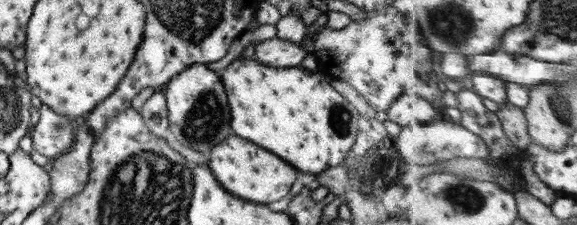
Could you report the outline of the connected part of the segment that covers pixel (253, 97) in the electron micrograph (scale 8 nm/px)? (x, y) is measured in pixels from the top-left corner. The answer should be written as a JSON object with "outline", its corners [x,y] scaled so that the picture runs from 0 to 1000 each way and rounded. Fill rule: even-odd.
{"outline":[[[412,253],[380,324],[380,347],[388,378],[399,476],[402,591],[482,689],[510,751],[551,787],[555,764],[593,724],[596,684],[603,684],[614,640],[620,591],[617,547],[622,507],[610,462],[568,378],[568,360],[558,333],[516,298],[461,298],[437,253]]]}

